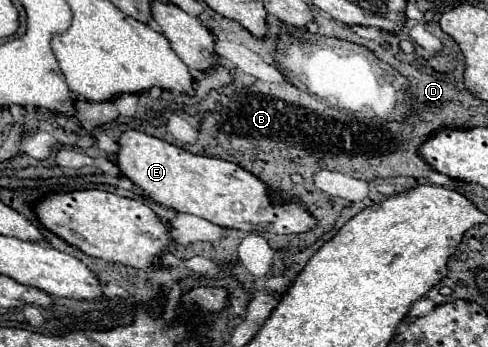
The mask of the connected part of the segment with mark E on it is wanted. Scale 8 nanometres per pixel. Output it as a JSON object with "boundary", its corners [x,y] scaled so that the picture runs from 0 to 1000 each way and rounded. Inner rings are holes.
{"boundary":[[[266,372],[246,389],[246,435],[234,452],[234,470],[250,510],[287,539],[316,585],[414,625],[463,660],[525,671],[623,671],[648,648],[615,579],[557,591],[545,533],[496,481],[439,452],[398,447],[287,378]]]}

